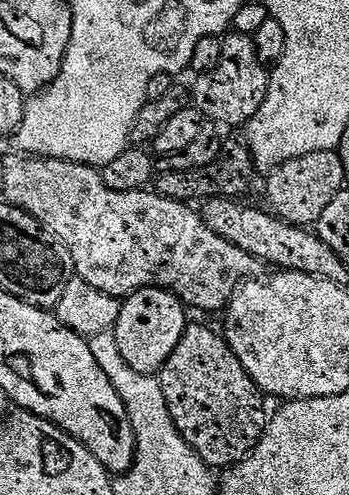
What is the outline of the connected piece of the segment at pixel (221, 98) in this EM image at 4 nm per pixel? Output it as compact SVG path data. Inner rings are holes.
M229 32L224 35L223 41L225 43L217 54L217 63L213 70L207 71L191 86L191 106L210 123L244 128L253 119L255 112L259 112L267 96L270 71L259 60L250 35Z

